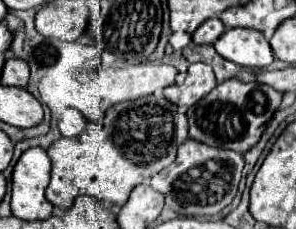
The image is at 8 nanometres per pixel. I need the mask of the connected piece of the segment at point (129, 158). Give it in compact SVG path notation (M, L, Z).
M151 94L133 102L121 102L109 108L99 122L87 122L81 136L59 138L49 146L47 154L53 166L45 196L63 210L69 210L79 194L123 206L135 186L149 182L151 176L175 160L183 140L187 140L187 116L163 96Z

